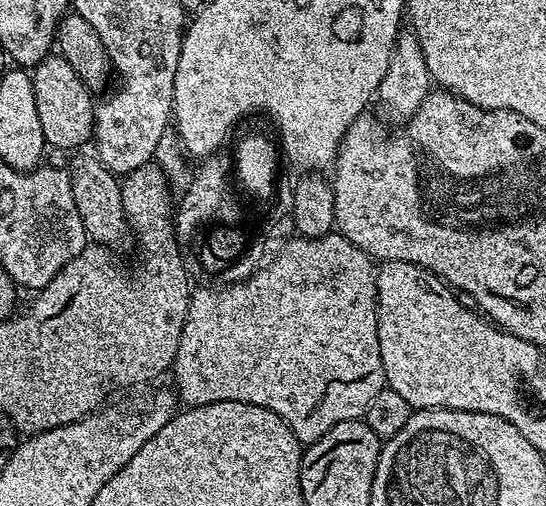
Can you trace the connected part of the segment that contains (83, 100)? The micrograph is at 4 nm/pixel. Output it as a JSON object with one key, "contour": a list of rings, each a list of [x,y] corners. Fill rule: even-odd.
{"contour":[[[49,55],[31,70],[34,83],[34,103],[38,107],[38,119],[42,123],[42,135],[49,146],[56,149],[72,149],[93,140],[92,128],[96,118],[93,90],[78,79],[78,71],[59,55]]]}

